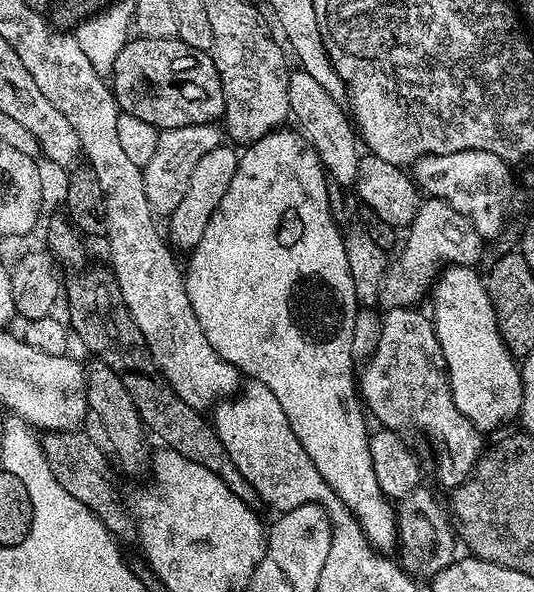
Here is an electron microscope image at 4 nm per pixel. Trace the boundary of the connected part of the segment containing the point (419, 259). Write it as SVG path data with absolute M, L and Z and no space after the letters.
M435 196L427 200L419 201L416 216L411 220L408 229L405 231L406 243L398 254L398 259L390 266L390 271L385 271L380 282L380 302L383 307L413 307L422 297L427 297L432 283L437 279L440 271L447 264L451 266L473 266L477 267L478 257L482 254L484 239L474 227L474 221L452 208L445 198Z

